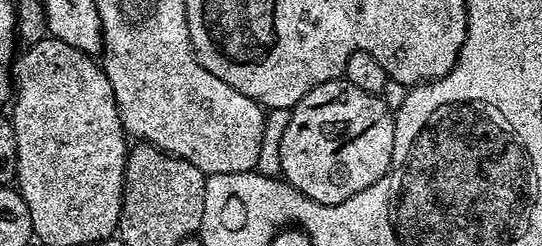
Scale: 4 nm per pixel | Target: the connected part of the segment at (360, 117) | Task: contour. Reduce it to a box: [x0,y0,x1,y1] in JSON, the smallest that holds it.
[280,77,396,204]

